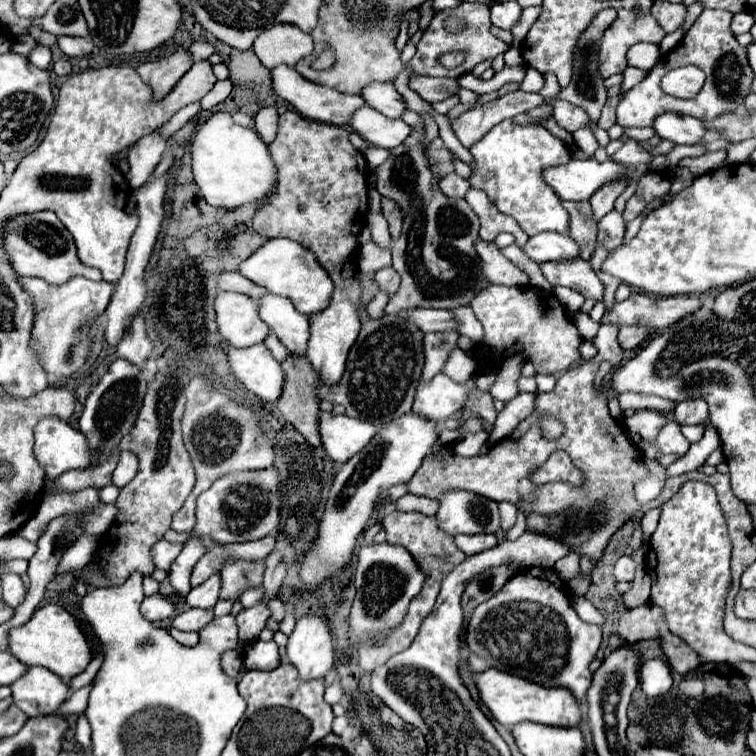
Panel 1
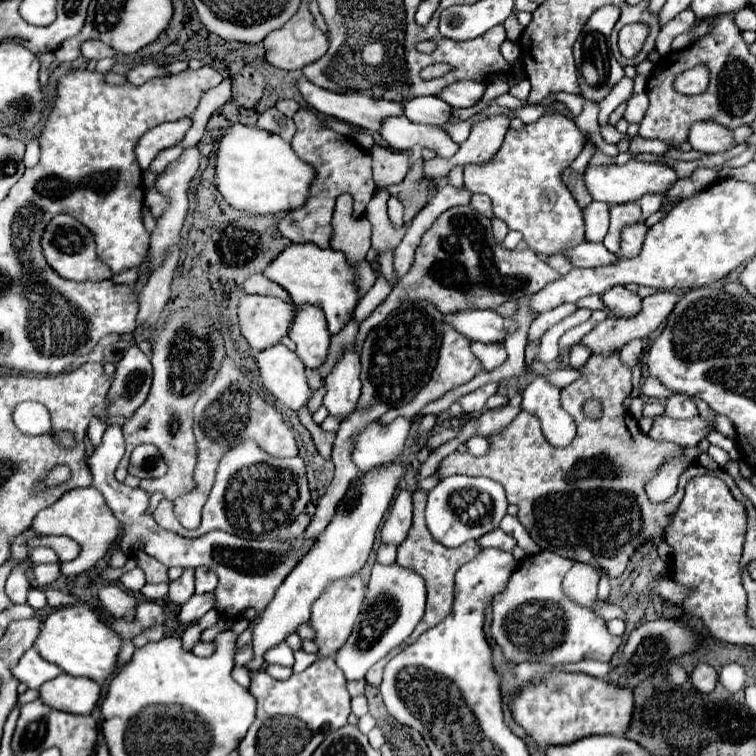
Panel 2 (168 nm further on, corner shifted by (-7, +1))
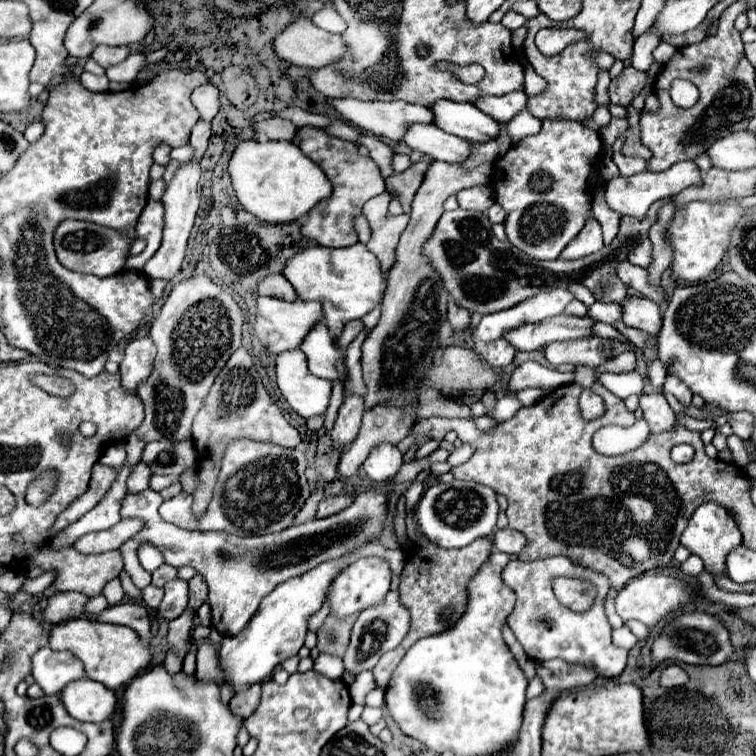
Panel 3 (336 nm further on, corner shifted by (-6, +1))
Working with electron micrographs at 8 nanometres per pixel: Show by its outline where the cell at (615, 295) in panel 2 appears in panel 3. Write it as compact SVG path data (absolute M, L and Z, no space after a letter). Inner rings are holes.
M625 297L621 303L623 309L623 323L645 333L659 333L661 327L661 311L657 303L649 301L647 297Z

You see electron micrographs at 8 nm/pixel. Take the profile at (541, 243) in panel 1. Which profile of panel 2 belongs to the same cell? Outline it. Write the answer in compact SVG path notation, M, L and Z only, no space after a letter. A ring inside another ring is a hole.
M580 243L574 249L568 249L564 253L574 267L600 267L600 265L612 265L618 261L618 255L610 253L602 243Z

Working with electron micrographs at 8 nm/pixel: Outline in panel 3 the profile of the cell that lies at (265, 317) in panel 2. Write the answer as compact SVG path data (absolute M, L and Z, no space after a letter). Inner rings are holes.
M257 297L257 313L253 321L253 333L261 341L261 345L269 353L283 353L289 349L297 349L303 337L313 329L313 325L321 321L321 305L317 301L281 301L275 297Z

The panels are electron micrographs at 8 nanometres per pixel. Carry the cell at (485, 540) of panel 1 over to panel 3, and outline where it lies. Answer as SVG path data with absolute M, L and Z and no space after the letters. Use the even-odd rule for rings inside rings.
M495 529L493 531L493 547L497 551L517 555L525 545L525 537L515 529Z

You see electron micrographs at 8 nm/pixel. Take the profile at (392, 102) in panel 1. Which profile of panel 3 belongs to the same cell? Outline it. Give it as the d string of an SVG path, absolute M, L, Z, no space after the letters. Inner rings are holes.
M439 99L433 105L429 105L429 109L433 113L433 123L439 129L463 137L467 141L489 141L499 133L497 121L481 113L471 103Z

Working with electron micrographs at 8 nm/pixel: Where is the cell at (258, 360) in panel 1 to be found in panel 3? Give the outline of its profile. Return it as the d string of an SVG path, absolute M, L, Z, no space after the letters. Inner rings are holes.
M291 349L277 355L275 375L281 395L295 413L305 419L325 413L331 395L331 381L317 379L309 373L305 353L301 349Z

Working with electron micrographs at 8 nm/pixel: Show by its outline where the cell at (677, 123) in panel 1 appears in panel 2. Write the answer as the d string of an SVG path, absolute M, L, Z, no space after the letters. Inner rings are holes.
M694 123L688 141L692 149L708 155L730 151L736 145L732 131L716 123Z

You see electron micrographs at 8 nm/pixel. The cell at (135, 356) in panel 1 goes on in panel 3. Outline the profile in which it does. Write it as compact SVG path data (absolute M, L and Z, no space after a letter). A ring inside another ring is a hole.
M183 163L179 167L179 171L175 173L173 181L169 183L169 187L165 189L163 195L163 205L165 205L165 229L163 229L163 241L161 247L157 249L157 253L145 263L145 275L147 277L157 277L163 281L173 281L173 277L179 273L181 261L185 257L185 249L187 249L187 239L189 233L193 229L193 221L195 221L195 213L199 209L199 193L197 193L197 183L199 183L199 165L197 163Z

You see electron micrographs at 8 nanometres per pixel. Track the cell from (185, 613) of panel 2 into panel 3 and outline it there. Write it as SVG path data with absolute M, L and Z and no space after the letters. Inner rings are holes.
M187 607L177 619L169 621L167 641L169 641L169 647L175 649L181 657L185 657L185 653L189 649L189 635L193 629L193 617L195 617L195 611Z

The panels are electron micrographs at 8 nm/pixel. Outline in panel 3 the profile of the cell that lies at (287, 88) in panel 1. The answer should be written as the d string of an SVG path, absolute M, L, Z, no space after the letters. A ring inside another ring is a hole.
M343 97L343 99L327 99L327 103L349 123L377 135L377 137L387 137L393 141L399 141L413 123L431 123L433 115L429 113L427 107L423 105L411 105L405 101L359 101L353 97Z

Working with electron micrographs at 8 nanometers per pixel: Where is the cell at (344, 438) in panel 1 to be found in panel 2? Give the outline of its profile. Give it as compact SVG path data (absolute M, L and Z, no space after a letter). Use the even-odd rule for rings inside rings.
M398 417L388 425L370 423L358 435L352 451L356 467L366 473L370 469L380 469L382 465L394 463L404 449L404 443L410 435L410 427L412 423L404 417Z

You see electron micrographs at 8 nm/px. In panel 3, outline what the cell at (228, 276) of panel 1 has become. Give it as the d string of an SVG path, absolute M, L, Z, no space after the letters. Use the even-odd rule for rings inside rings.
M273 273L265 279L261 279L257 283L257 295L269 295L269 297L277 297L283 301L295 301L295 289L289 285L289 281L285 281L285 277L281 277L281 273Z

